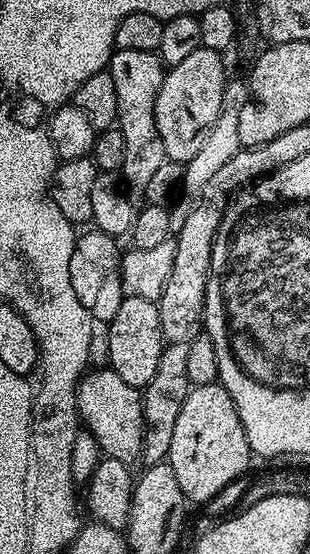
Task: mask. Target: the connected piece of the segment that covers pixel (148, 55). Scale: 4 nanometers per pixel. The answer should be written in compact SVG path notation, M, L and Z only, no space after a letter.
M117 48L109 57L107 70L111 74L111 82L115 82L116 127L123 134L123 147L126 149L120 175L130 189L144 190L159 166L167 160L163 138L159 138L159 130L155 126L155 98L159 94L159 86L163 86L167 68L157 52Z

